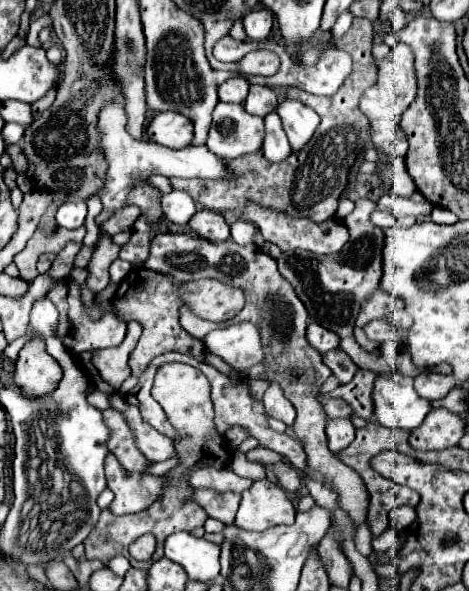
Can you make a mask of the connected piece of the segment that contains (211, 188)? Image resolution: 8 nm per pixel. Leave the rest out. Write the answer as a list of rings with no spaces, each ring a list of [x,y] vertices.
[[[354,17],[352,29],[340,41],[332,41],[338,49],[344,49],[352,57],[352,73],[346,77],[344,85],[332,97],[310,95],[302,89],[288,87],[286,97],[298,99],[312,107],[320,115],[320,127],[316,129],[312,141],[298,153],[290,153],[282,163],[270,163],[264,155],[252,153],[228,161],[228,165],[238,173],[236,181],[204,181],[204,179],[172,179],[174,189],[188,191],[190,197],[206,209],[228,211],[242,209],[248,203],[260,203],[264,207],[276,209],[278,213],[288,213],[290,217],[304,217],[312,223],[322,223],[336,213],[338,197],[348,183],[348,171],[356,161],[356,155],[364,151],[370,141],[370,123],[366,115],[358,109],[358,99],[366,87],[370,87],[378,77],[378,67],[372,57],[372,37],[374,21],[366,17]]]

